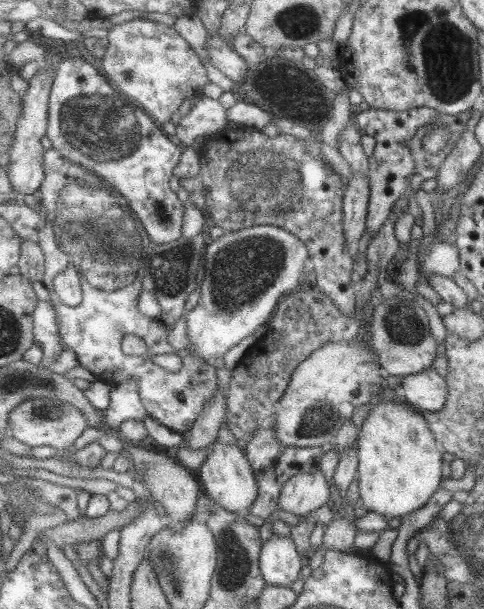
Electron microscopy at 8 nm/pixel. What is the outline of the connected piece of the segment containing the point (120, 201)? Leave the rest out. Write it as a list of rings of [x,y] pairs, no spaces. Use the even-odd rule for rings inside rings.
[[[54,147],[44,156],[46,181],[41,192],[49,213],[45,219],[46,226],[36,240],[46,257],[42,283],[56,308],[64,343],[74,350],[79,364],[97,379],[112,385],[133,379],[151,419],[179,434],[191,431],[206,403],[214,398],[219,377],[213,363],[204,362],[189,349],[174,349],[161,320],[147,317],[139,309],[146,274],[145,257],[153,248],[148,231],[131,209],[127,198],[109,188],[97,173],[69,161]],[[71,265],[80,274],[83,289],[83,300],[76,306],[65,305],[53,285],[53,279],[59,277],[64,269],[71,269]],[[125,335],[143,338],[150,347],[150,353],[127,355],[121,345]],[[163,353],[178,354],[183,367],[171,372],[151,361],[151,354]]]

